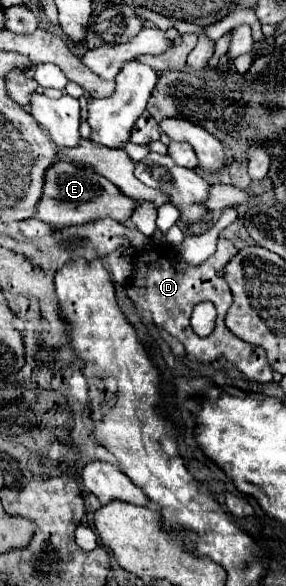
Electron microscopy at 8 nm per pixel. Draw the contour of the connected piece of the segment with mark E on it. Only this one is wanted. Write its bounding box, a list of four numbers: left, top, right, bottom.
[33,160,135,228]

